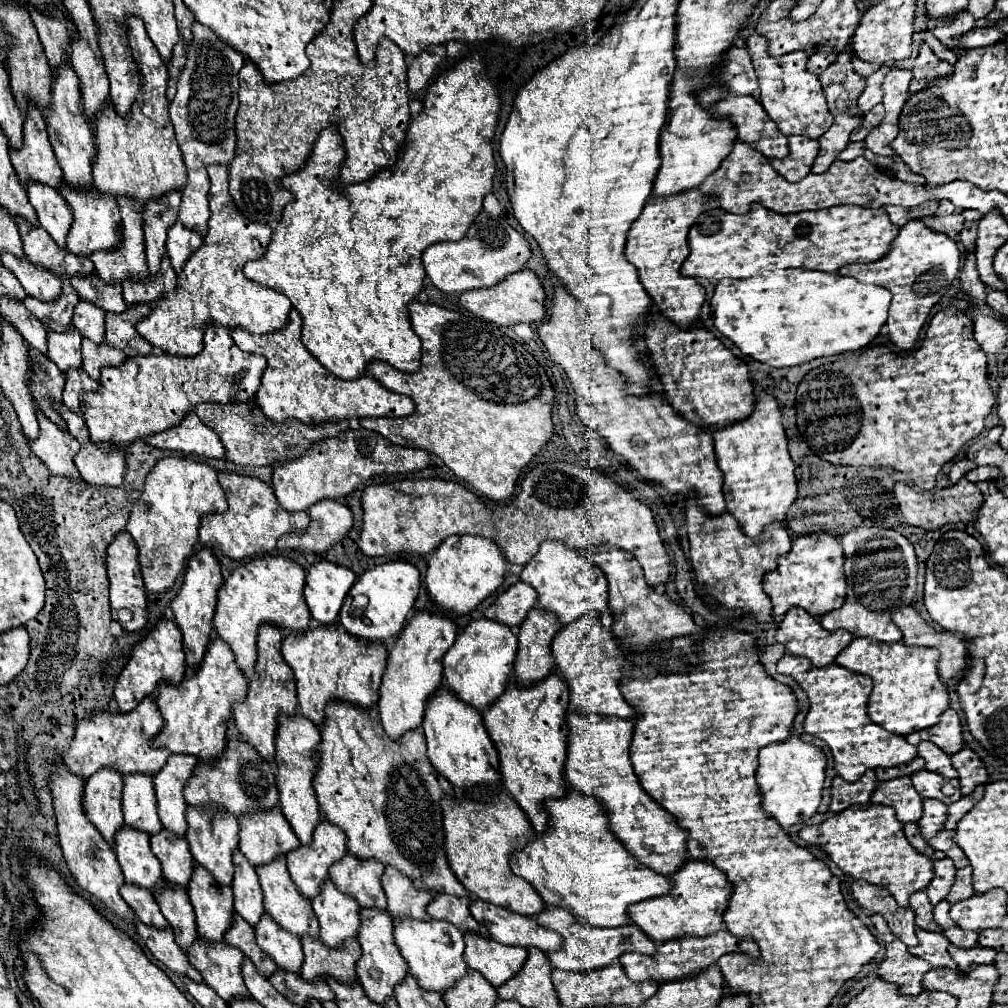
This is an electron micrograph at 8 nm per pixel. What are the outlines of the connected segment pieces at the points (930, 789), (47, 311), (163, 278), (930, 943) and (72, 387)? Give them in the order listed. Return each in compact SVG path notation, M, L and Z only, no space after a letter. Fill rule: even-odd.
M919 770L911 776L915 790L921 794L921 798L937 798L943 804L951 804L957 802L961 798L961 790L959 790L959 780L957 778L945 778L937 772L929 772L929 770ZM951 786L951 792L947 794L945 788Z
M69 278L63 280L63 294L57 302L39 302L35 298L25 298L25 308L47 328L47 330L69 330L73 320L73 310L77 306L79 296L75 294Z
M165 256L161 262L161 270L155 276L149 276L141 282L123 282L123 298L127 306L135 304L151 304L155 306L165 294L173 292L177 288L177 274L171 268L169 258Z
M917 928L917 938L919 938L919 944L909 948L909 952L913 956L919 956L919 958L927 960L933 968L951 968L951 970L957 970L957 964L951 960L949 952L947 952L949 940L943 934L927 932L927 930Z
M69 370L67 374L67 384L63 390L63 404L73 410L73 412L81 412L81 394L83 390L91 390L95 392L99 388L99 384L89 378L83 370Z

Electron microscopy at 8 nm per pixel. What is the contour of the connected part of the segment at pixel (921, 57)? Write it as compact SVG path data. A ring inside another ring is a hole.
M921 42L919 46L919 54L913 62L913 80L909 84L911 92L919 92L921 88L925 88L927 82L939 78L939 76L949 76L951 74L951 66L943 60L939 60L933 50Z

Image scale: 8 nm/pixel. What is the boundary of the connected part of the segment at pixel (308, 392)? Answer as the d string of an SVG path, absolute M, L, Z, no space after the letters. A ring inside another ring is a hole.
M293 308L289 314L289 324L271 334L249 334L241 328L231 330L231 338L243 352L261 354L267 358L267 368L261 378L261 388L255 394L257 404L271 422L285 422L297 418L303 424L323 424L323 422L341 422L353 416L385 416L401 418L409 416L415 410L415 404L409 396L399 396L385 386L381 386L371 376L361 376L357 380L341 380L327 372L303 346L301 342L301 314Z

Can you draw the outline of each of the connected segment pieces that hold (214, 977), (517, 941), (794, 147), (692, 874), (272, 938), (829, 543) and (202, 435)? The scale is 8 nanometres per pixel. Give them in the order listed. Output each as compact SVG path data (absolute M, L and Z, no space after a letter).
M197 938L197 942L187 952L189 962L203 976L203 982L211 986L225 1002L235 998L251 998L249 990L243 984L241 966L243 954L237 948L223 944L209 946L205 940Z
M473 900L469 906L473 918L489 928L491 938L505 946L521 946L521 948L539 948L541 952L553 952L561 946L561 936L553 930L541 928L533 918L525 918L513 914L511 910L503 910L499 906Z
M789 136L789 156L783 160L771 160L771 166L789 182L797 182L811 172L811 166L819 154L819 142L813 138Z
M693 860L671 878L673 890L665 894L665 898L649 898L645 902L637 902L637 906L629 906L629 916L635 926L639 926L653 942L669 942L677 938L693 938L693 936L711 936L725 928L723 912L727 910L727 902L733 894L733 884L727 876L709 862Z
M269 914L261 916L261 922L255 926L255 936L259 948L273 958L273 962L287 972L299 974L303 966L303 948L301 940L293 934L287 934L279 928Z
M819 532L799 536L787 556L781 558L777 570L767 572L763 590L773 602L773 614L783 616L789 608L799 606L811 616L823 616L843 606L845 600L845 574L843 574L843 548L835 536Z
M189 414L185 422L179 426L153 434L145 438L155 448L161 450L173 450L181 454L193 454L193 456L205 456L205 458L215 458L215 460L225 460L225 448L219 440L219 436L205 426L197 414Z

